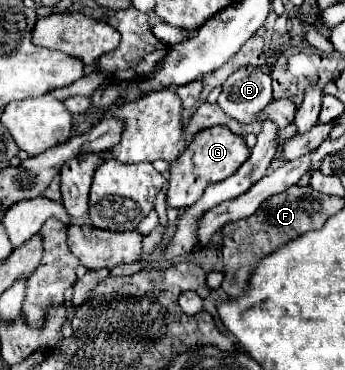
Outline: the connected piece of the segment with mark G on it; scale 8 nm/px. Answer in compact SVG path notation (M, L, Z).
M211 126L195 134L193 142L183 150L183 154L171 164L171 176L169 176L169 186L167 186L167 204L171 208L187 208L193 206L203 190L209 184L217 184L225 180L227 176L235 174L239 166L249 158L249 148L245 140L239 134L233 134L227 126Z

